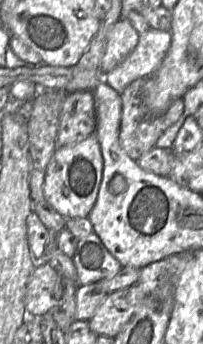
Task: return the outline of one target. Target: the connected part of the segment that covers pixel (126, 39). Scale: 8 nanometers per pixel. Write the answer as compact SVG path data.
M120 18L107 34L105 54L99 70L106 74L122 62L136 47L139 33L124 18Z

